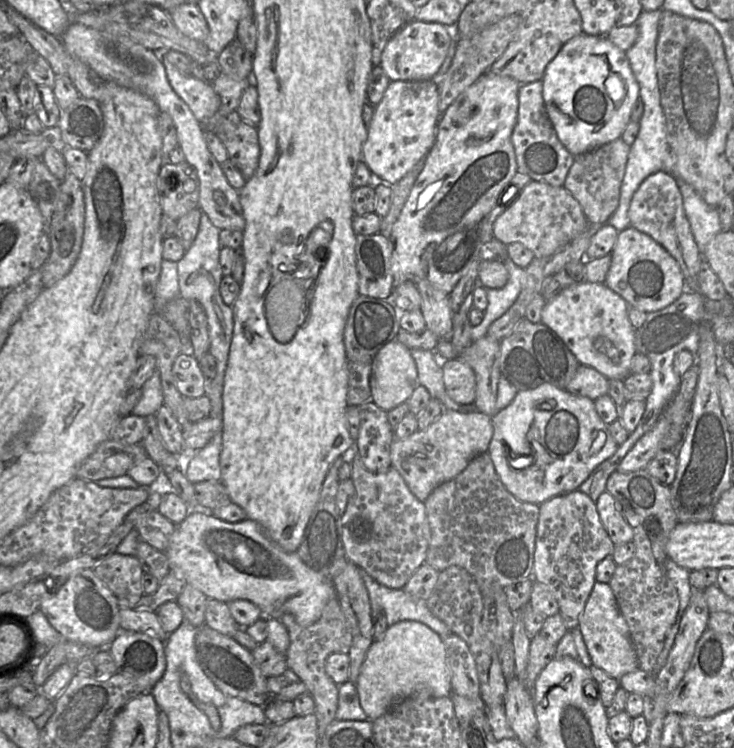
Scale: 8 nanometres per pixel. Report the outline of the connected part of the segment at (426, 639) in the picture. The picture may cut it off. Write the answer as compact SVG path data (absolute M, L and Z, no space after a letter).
M404 620L389 626L384 636L374 640L369 647L356 687L360 705L371 721L386 713L397 701L414 694L428 694L432 697L451 696L451 676L443 639L427 625L414 620Z

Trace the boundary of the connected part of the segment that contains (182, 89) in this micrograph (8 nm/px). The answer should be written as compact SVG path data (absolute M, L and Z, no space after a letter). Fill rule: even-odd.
M162 61L170 85L189 106L195 118L205 127L221 105L221 99L212 83L193 76L185 76L169 61Z

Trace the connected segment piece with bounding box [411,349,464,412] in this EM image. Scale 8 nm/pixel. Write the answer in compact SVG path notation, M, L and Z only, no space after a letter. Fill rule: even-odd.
M412 349L418 371L418 383L426 387L431 397L438 399L444 410L456 410L464 412L459 404L455 403L446 393L442 360L438 358L433 350Z

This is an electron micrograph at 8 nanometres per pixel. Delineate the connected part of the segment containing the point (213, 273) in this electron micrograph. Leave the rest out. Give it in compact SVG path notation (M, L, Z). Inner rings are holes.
M202 212L197 235L183 257L178 261L163 259L155 289L154 312L161 311L170 300L181 296L186 301L195 300L204 309L210 339L209 352L216 360L216 375L211 381L205 379L205 395L211 403L211 417L222 420L222 394L225 370L234 327L233 308L227 305L220 294L222 274L219 256L221 243L220 229L214 226L206 213Z

